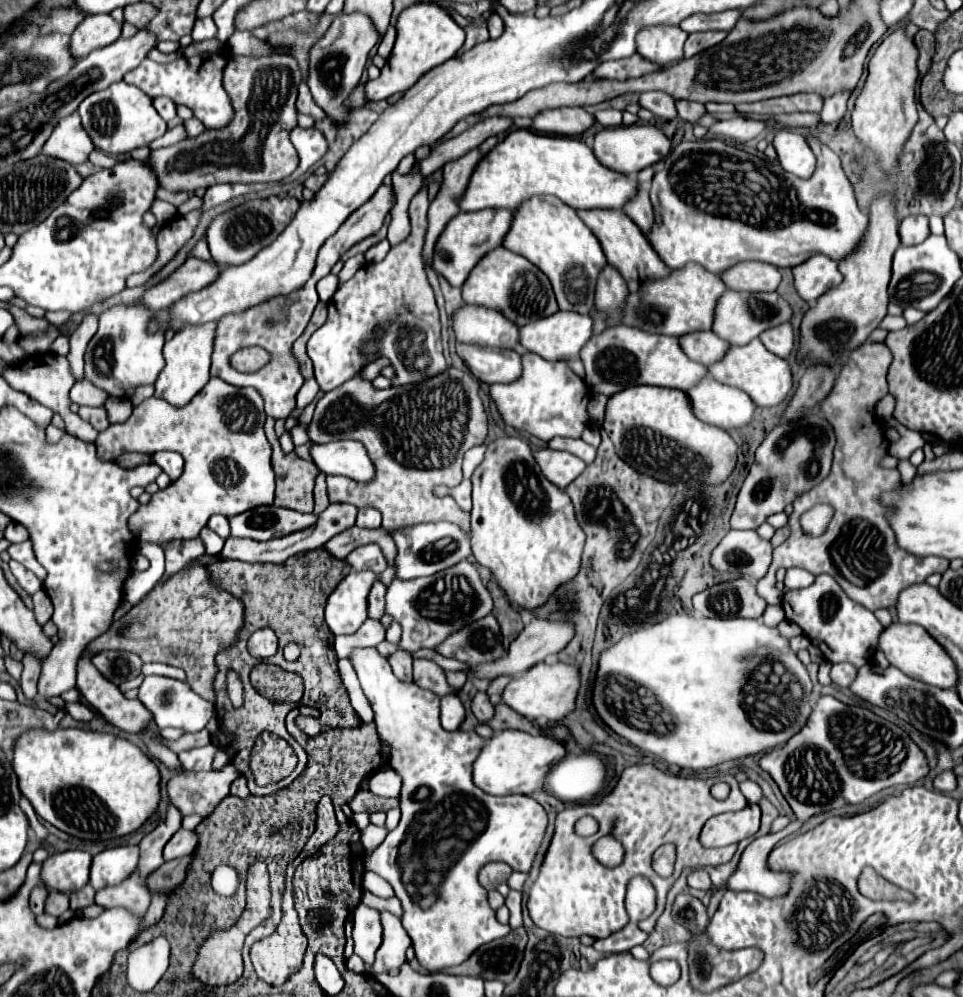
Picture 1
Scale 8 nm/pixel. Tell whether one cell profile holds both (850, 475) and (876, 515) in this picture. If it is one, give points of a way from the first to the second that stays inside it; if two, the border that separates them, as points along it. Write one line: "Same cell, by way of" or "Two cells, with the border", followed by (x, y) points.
Same cell, by way of (865, 493)

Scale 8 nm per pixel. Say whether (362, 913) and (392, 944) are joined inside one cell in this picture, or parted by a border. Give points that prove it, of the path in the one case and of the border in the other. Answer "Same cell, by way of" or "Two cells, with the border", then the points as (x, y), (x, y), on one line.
Two cells, with the border (370, 973), (370, 970), (373, 967), (376, 952), (378, 951), (378, 948), (380, 947), (380, 944), (383, 940), (381, 911)

